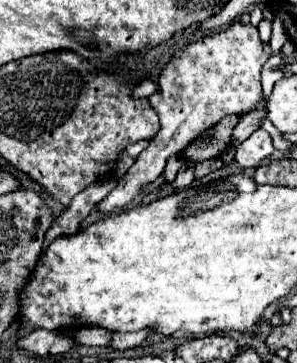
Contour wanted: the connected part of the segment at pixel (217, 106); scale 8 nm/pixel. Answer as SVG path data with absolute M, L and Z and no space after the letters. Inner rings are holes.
M234 21L232 25L214 31L182 49L178 49L158 79L158 89L148 97L152 109L160 117L160 131L150 139L150 145L138 155L136 163L118 181L116 189L100 201L100 211L126 207L144 185L152 183L164 171L170 155L186 149L202 131L218 123L226 115L242 115L254 109L262 99L260 69L272 55L268 43L260 41L258 29L250 23Z

